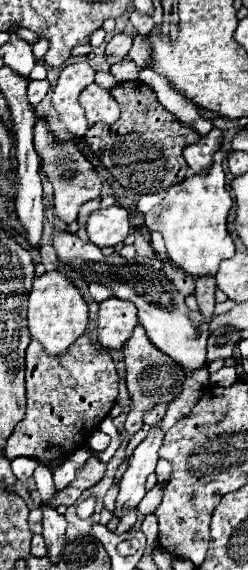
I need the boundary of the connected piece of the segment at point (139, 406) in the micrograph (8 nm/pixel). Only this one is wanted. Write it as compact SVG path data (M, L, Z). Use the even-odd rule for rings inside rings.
M138 324L134 328L132 338L126 342L124 346L124 362L126 362L126 384L132 396L132 412L126 418L126 426L124 432L128 436L134 436L140 428L142 428L142 416L148 408L152 408L158 402L172 402L180 390L182 384L186 380L186 374L182 372L182 368L178 368L178 364L174 364L174 360L170 360L170 356L166 356L164 352L160 352L146 336L146 330Z

